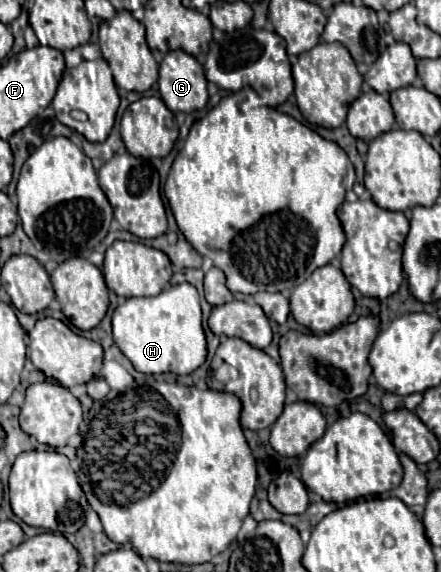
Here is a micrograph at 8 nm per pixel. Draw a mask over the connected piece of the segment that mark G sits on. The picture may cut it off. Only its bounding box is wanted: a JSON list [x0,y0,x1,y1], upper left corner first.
[157,49,209,113]

